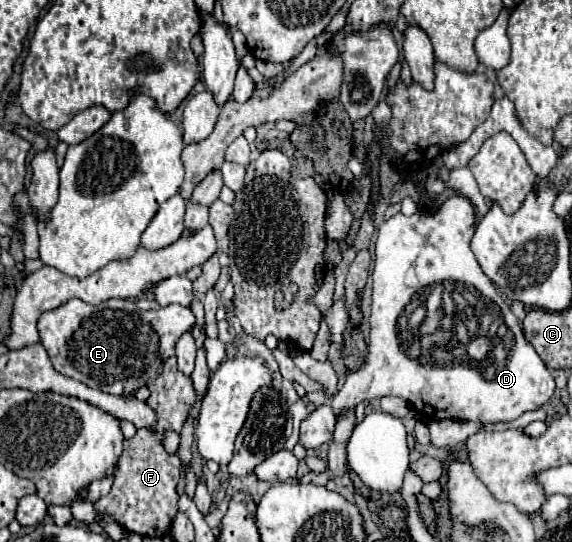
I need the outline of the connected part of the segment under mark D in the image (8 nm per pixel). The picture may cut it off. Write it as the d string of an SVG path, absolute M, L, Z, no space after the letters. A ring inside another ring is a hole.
M451 195L447 201L439 205L439 209L433 215L415 213L411 217L405 217L397 213L389 221L385 221L379 229L377 243L375 243L375 267L373 267L373 303L371 303L371 333L369 333L369 345L367 345L367 359L363 367L355 373L351 373L341 387L341 391L331 399L331 407L335 415L339 415L343 409L353 409L359 401L371 401L385 395L403 397L409 401L419 413L427 415L429 419L467 419L467 421L481 421L481 423L497 423L497 421L513 421L521 417L525 411L539 409L543 403L547 403L555 391L555 381L537 355L537 351L525 341L523 331L515 315L511 313L509 305L503 303L501 295L493 287L493 283L485 277L479 263L475 261L473 251L469 249L469 241L475 231L475 209L471 201L463 195ZM443 281L461 281L461 283L475 283L475 289L491 299L505 323L505 331L499 337L473 337L465 345L465 357L467 359L455 359L451 353L451 333L445 329L437 329L435 333L421 333L421 331L403 331L403 325L399 325L399 317L411 303L411 299L425 287L411 287L409 283L443 283Z

